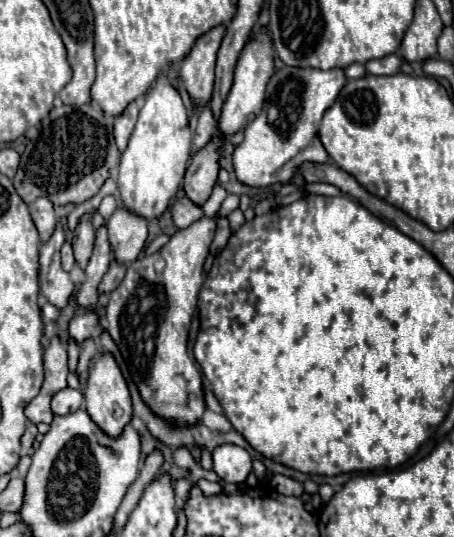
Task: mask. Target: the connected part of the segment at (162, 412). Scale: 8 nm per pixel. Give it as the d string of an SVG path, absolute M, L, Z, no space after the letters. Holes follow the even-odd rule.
M204 215L190 227L178 229L154 255L138 257L128 265L124 281L112 291L106 307L108 331L126 359L144 403L158 417L176 425L196 425L204 413L202 373L190 359L186 341L214 231L216 219ZM158 261L164 261L162 273L156 271Z

